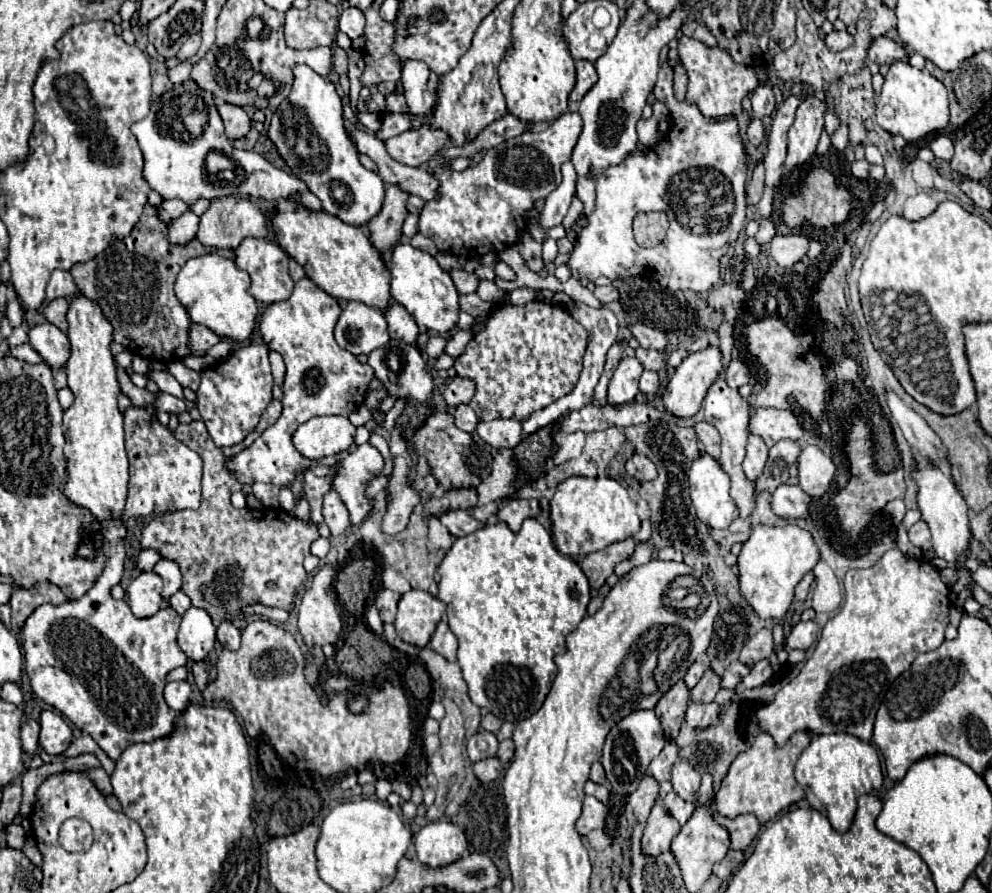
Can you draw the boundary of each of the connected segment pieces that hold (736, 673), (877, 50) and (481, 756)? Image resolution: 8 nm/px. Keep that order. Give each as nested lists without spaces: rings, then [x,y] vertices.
[[[733,662],[733,664],[725,670],[725,674],[723,674],[723,678],[721,678],[721,686],[723,686],[723,688],[735,688],[735,686],[741,682],[741,678],[747,676],[747,674],[749,674],[749,666],[747,666],[747,664],[743,664],[743,662]]]
[[[879,36],[879,38],[873,40],[873,44],[869,48],[869,58],[873,62],[877,62],[879,66],[883,66],[883,64],[891,64],[893,60],[907,58],[907,50],[901,44],[893,42],[891,38]]]
[[[479,730],[477,734],[473,734],[469,740],[467,740],[467,754],[469,754],[469,760],[471,762],[477,762],[477,760],[485,760],[485,758],[491,758],[497,754],[497,738],[495,734],[487,732],[487,730]]]

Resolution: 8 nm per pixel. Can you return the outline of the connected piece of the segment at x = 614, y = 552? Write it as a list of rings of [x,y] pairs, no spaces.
[[[627,538],[627,540],[607,546],[605,550],[587,554],[581,562],[581,568],[583,568],[591,588],[601,588],[605,584],[605,578],[613,574],[613,568],[619,562],[627,560],[633,554],[633,550],[635,550],[635,540]]]

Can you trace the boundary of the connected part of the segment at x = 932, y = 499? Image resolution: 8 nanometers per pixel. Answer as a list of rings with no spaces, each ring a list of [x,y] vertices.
[[[927,464],[925,468],[915,466],[911,470],[911,478],[919,486],[919,510],[921,510],[923,520],[929,524],[935,554],[945,560],[965,562],[967,550],[969,550],[969,540],[971,540],[971,530],[969,530],[969,518],[967,518],[967,504],[965,504],[963,496],[959,494],[957,486],[939,468],[935,468],[931,464]]]

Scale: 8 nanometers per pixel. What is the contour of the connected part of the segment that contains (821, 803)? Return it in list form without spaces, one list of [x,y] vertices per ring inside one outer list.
[[[851,734],[813,736],[795,764],[795,778],[803,786],[805,798],[811,808],[819,810],[839,834],[845,834],[849,830],[855,816],[857,798],[861,794],[879,790],[883,784],[881,762],[875,746]]]

